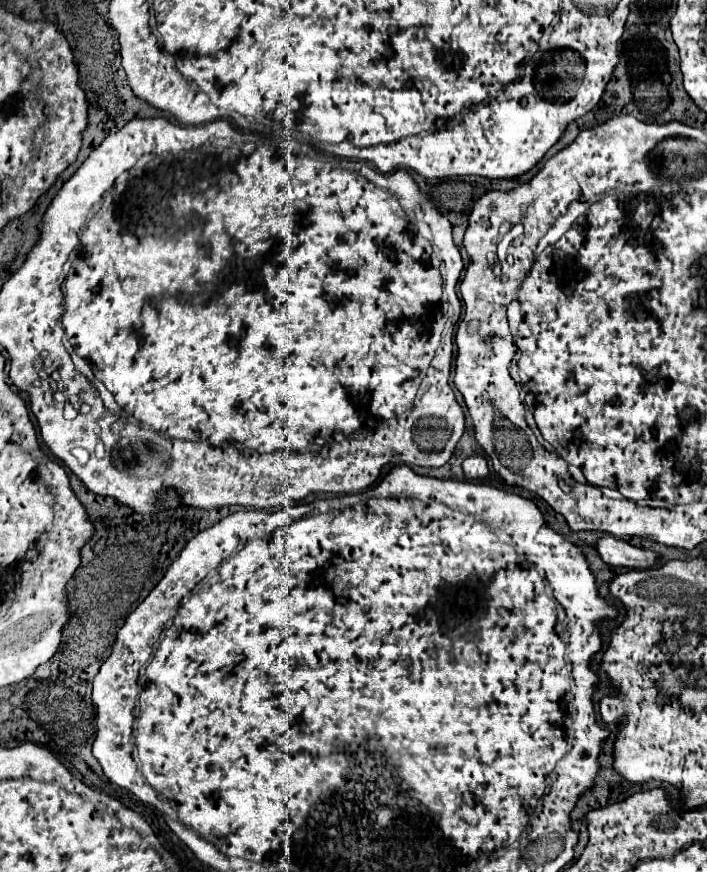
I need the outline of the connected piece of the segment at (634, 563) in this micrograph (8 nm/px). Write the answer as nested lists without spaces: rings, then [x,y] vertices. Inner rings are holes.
[[[604,536],[596,542],[596,552],[610,566],[626,566],[626,568],[650,568],[656,564],[658,554],[650,550],[640,550],[628,544],[626,540]]]

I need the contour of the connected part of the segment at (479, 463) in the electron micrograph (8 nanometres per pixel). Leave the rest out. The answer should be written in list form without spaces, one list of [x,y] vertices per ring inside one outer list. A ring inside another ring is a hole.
[[[470,456],[462,462],[464,474],[468,480],[484,480],[488,476],[488,464],[482,456]]]

